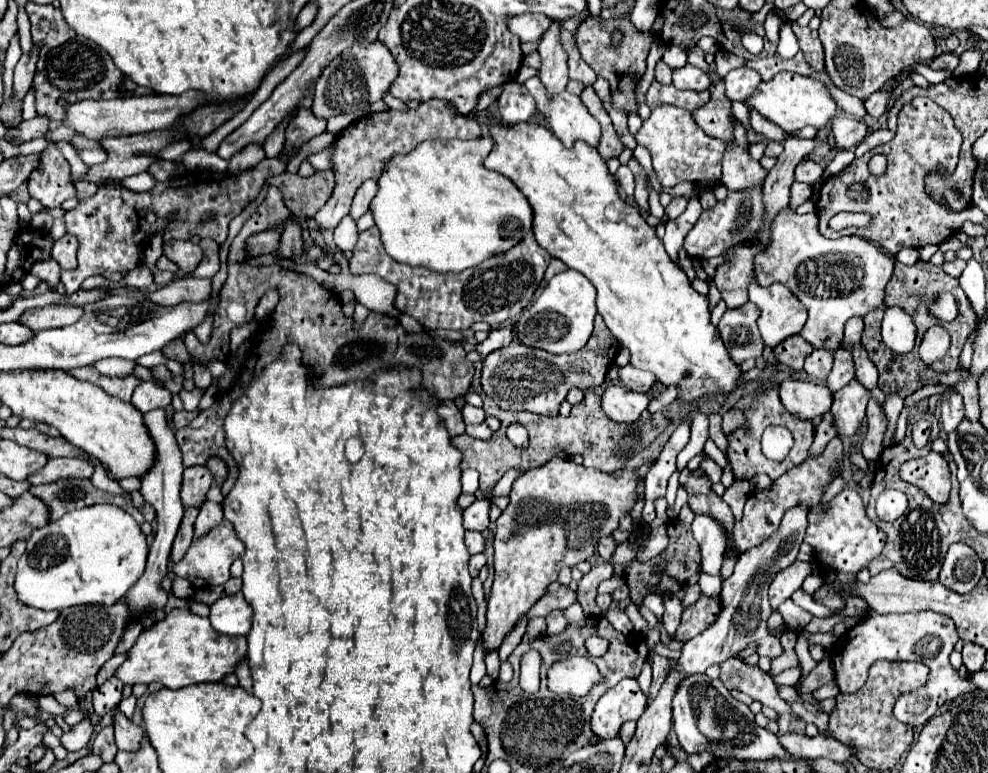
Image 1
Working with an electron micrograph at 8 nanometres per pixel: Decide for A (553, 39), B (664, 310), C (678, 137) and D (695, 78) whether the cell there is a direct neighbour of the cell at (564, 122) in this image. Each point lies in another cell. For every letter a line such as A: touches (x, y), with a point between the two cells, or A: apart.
A: touches (546, 88)
B: touches (562, 142)
C: apart
D: apart

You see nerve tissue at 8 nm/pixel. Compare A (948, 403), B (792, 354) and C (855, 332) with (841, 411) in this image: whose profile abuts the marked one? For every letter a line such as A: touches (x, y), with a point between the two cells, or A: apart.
A: apart
B: apart
C: apart

